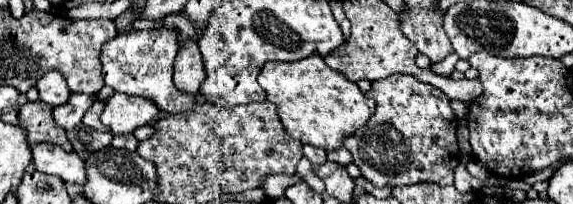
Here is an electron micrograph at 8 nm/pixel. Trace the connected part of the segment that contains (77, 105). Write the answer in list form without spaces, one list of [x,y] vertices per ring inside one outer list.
[[[73,93],[71,99],[65,105],[53,109],[53,119],[55,119],[55,123],[59,127],[71,129],[71,127],[75,127],[75,125],[81,123],[81,117],[91,107],[91,103],[93,103],[93,99],[89,95]]]

